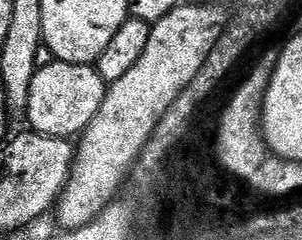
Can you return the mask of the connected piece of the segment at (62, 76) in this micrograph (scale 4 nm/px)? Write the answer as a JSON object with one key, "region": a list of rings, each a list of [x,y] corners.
{"region":[[[50,62],[45,65],[43,63],[35,71],[40,70],[27,87],[27,119],[31,122],[30,130],[58,141],[64,141],[70,135],[82,136],[93,117],[97,117],[97,109],[101,109],[108,84],[104,83],[94,66],[85,63]]]}

